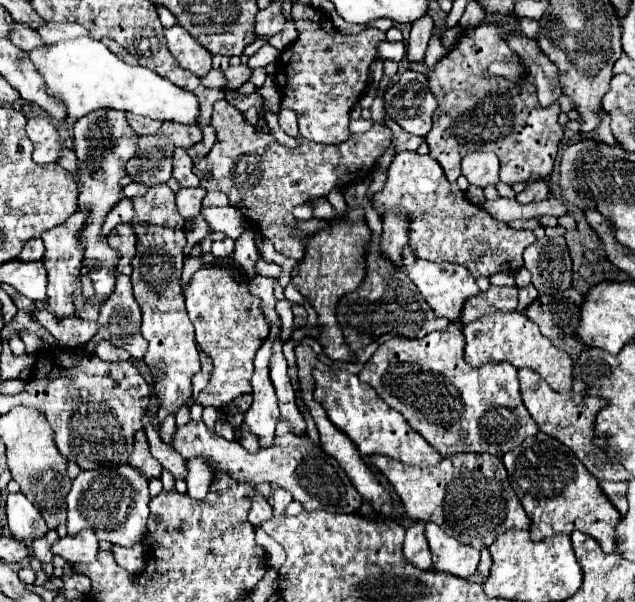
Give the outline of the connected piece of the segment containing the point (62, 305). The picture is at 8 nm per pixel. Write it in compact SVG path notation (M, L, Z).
M77 210L77 214L73 214L73 218L69 218L65 224L57 226L55 230L49 230L43 234L43 242L45 242L45 256L43 256L43 266L47 270L49 276L49 286L47 286L47 310L51 314L55 314L57 320L65 320L69 316L73 316L73 288L77 288L79 284L79 270L81 270L81 246L77 242L77 232L81 230L81 226L85 224L85 212Z

